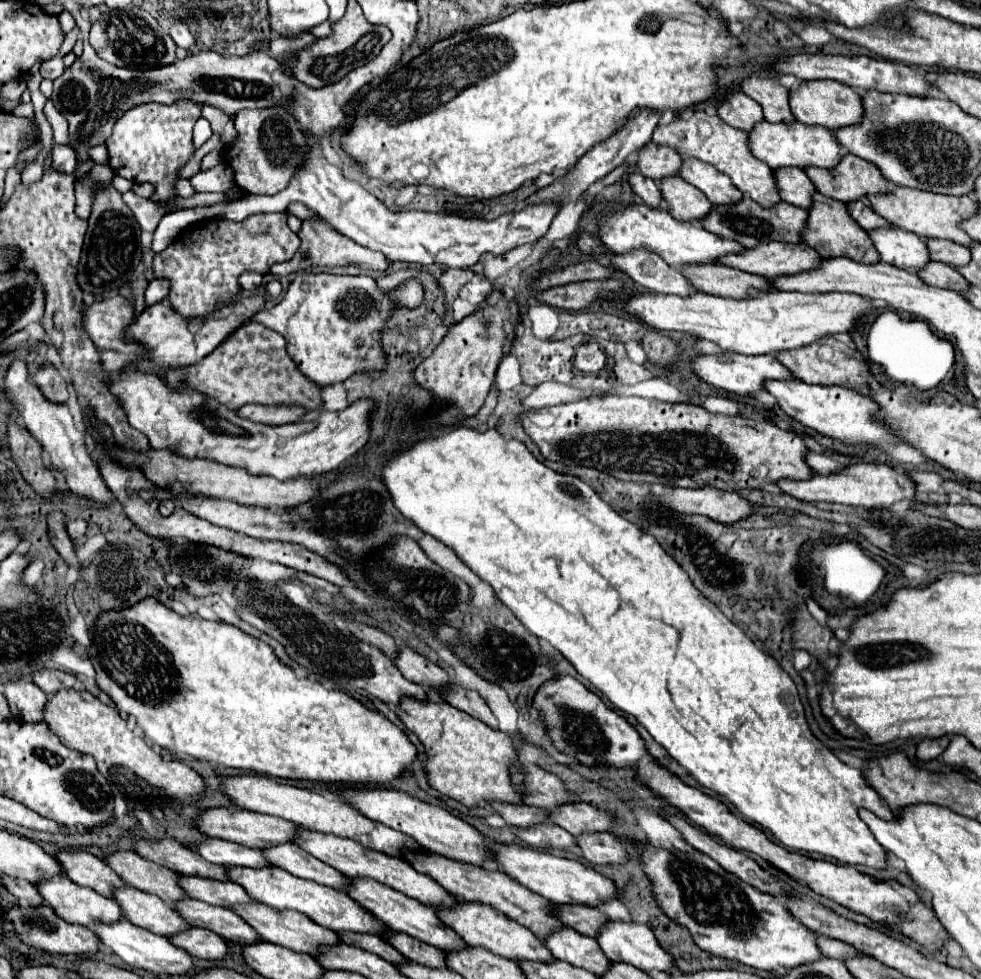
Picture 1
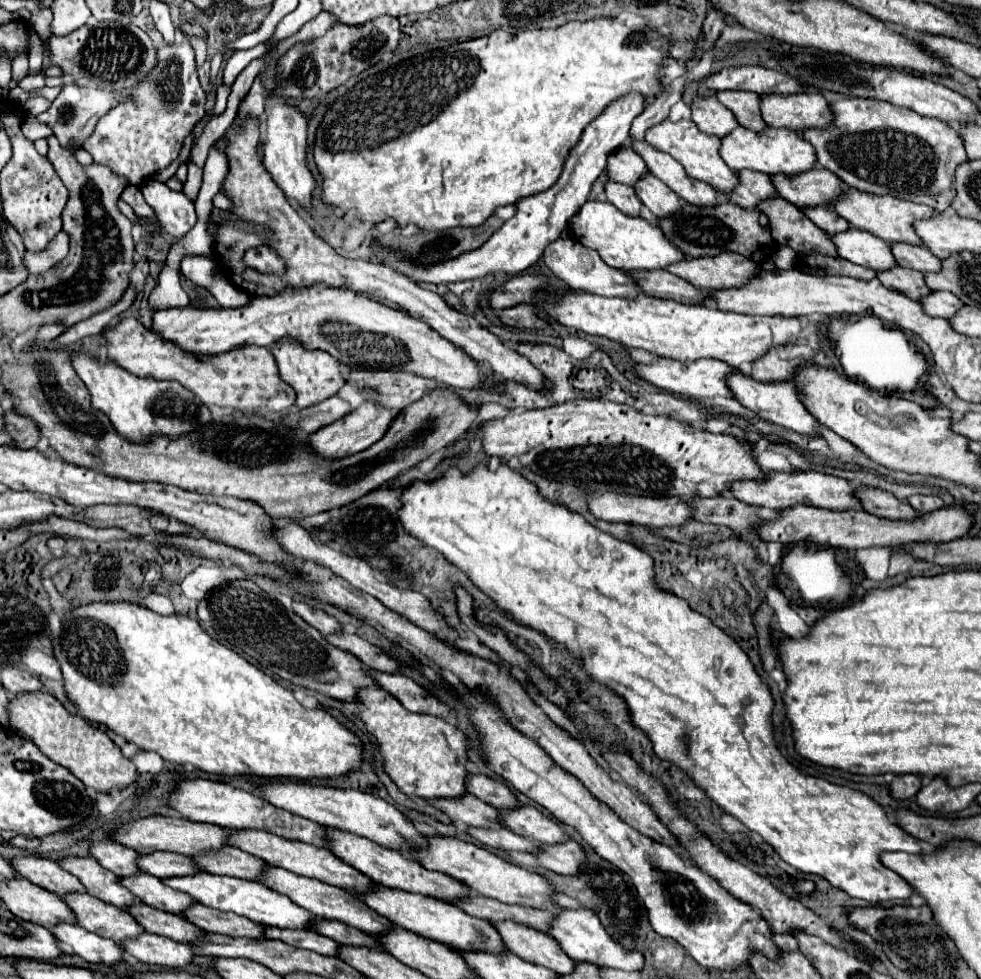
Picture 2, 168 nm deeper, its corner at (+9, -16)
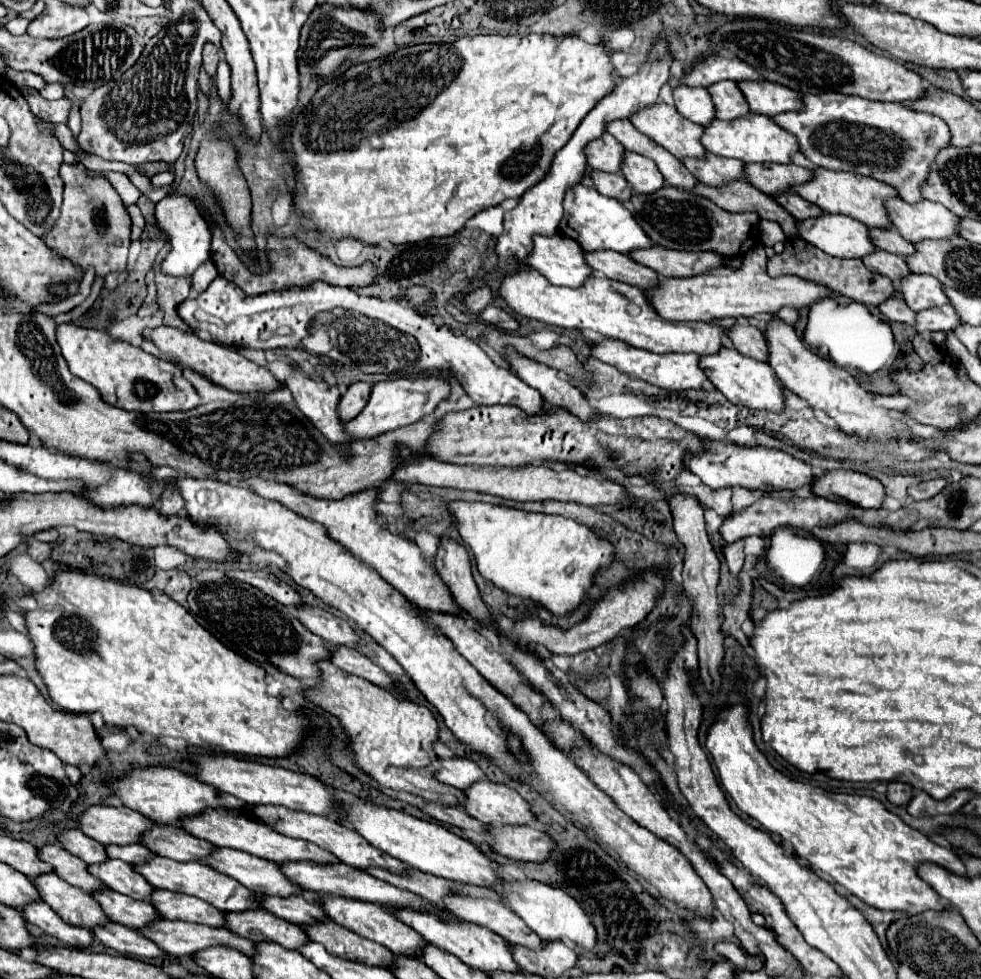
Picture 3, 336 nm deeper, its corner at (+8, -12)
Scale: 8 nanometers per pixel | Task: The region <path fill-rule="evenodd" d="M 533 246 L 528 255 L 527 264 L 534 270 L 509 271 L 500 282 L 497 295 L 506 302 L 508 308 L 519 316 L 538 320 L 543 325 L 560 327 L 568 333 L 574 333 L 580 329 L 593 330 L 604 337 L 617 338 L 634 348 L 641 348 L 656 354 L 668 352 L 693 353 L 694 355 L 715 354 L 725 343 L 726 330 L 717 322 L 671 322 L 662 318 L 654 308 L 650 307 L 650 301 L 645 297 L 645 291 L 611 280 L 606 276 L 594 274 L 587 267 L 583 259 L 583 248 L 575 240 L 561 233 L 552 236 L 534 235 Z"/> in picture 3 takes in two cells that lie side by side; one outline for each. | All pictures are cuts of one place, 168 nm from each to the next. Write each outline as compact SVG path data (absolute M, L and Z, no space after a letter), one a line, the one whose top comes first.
M561 233L534 235L532 243L527 264L549 280L550 284L578 288L594 274L583 259L583 248L568 236Z
M536 270L509 271L500 282L497 295L514 313L538 320L543 325L560 327L568 333L573 333L569 330L574 330L574 333L580 329L593 330L604 337L617 338L634 348L656 354L715 354L725 343L726 330L717 322L666 320L650 307L645 291L602 275L590 275L582 286L570 288L550 284L550 281Z

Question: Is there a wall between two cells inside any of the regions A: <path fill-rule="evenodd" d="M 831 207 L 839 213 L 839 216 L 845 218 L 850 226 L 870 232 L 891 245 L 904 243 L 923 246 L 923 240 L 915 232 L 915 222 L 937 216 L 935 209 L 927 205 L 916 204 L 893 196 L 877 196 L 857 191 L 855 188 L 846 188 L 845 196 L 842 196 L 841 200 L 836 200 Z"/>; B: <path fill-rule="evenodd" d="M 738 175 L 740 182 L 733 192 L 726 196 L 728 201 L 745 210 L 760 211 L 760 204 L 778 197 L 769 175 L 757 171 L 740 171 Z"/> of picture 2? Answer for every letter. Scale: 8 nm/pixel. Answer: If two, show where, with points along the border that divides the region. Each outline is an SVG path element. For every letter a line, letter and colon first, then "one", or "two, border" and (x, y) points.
A: one
B: one

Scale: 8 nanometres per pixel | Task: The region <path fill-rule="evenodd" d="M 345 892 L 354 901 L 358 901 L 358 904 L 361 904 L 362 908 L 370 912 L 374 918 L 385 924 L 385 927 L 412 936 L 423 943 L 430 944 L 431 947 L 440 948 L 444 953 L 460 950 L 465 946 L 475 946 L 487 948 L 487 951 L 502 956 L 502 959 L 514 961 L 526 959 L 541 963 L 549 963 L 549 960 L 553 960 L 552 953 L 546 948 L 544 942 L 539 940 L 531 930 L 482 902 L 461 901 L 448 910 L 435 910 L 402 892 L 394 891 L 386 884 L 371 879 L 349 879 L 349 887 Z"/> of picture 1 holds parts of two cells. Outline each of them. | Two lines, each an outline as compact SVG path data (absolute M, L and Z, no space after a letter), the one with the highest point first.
M349 879L349 887L346 888L345 892L347 896L358 901L362 908L365 908L374 918L380 920L382 924L385 924L385 927L391 930L412 936L423 943L430 944L431 947L440 948L444 953L460 950L467 946L450 926L441 922L437 910L433 907L426 907L426 904L421 904L418 900L413 900L402 892L394 891L393 888L378 883L377 880Z
M461 901L448 910L437 910L437 915L441 922L450 926L467 946L487 948L487 951L502 956L502 959L514 961L526 959L549 963L549 960L553 960L552 953L546 948L544 942L539 940L531 930L482 902Z

